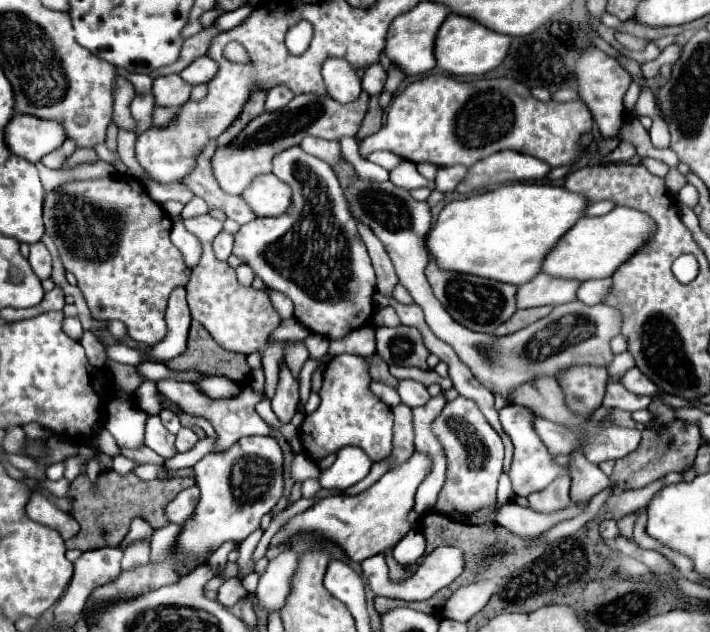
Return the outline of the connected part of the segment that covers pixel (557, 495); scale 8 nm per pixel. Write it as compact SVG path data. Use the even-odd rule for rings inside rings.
M570 475L558 476L544 490L528 496L530 508L536 512L544 512L544 514L568 508L570 506L570 486Z

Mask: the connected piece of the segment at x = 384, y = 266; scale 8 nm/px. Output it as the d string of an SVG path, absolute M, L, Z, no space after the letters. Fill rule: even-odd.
M360 220L358 222L358 232L362 236L362 240L366 242L366 248L368 248L368 254L372 258L372 266L374 266L374 272L376 272L376 290L384 296L390 296L392 294L392 282L398 282L398 276L396 276L396 270L392 266L392 260L388 258L382 242L376 238L374 232L370 232Z

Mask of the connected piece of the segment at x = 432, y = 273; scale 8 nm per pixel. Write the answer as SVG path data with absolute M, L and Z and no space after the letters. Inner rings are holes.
M434 260L426 266L426 278L434 290L434 296L442 302L442 306L448 310L448 314L462 326L474 330L474 332L488 332L496 330L502 322L506 322L516 312L516 286L494 282L490 278L474 276L474 274L460 274L442 270Z

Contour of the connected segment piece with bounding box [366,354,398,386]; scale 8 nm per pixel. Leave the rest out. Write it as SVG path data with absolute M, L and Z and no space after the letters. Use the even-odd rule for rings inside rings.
M366 356L366 362L368 362L368 372L370 372L370 378L376 382L384 382L388 386L394 386L394 382L398 382L390 372L388 372L388 364L378 356Z

